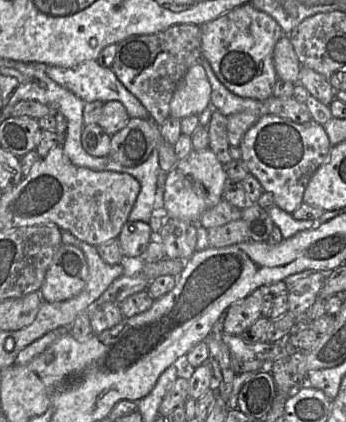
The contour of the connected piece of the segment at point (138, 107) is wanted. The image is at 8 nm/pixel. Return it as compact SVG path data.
M96 60L85 61L72 67L58 67L45 64L36 64L36 66L43 69L49 78L74 93L84 103L119 101L124 105L131 118L148 119L150 116L148 110L141 102L119 81L114 71L111 68L100 66Z

